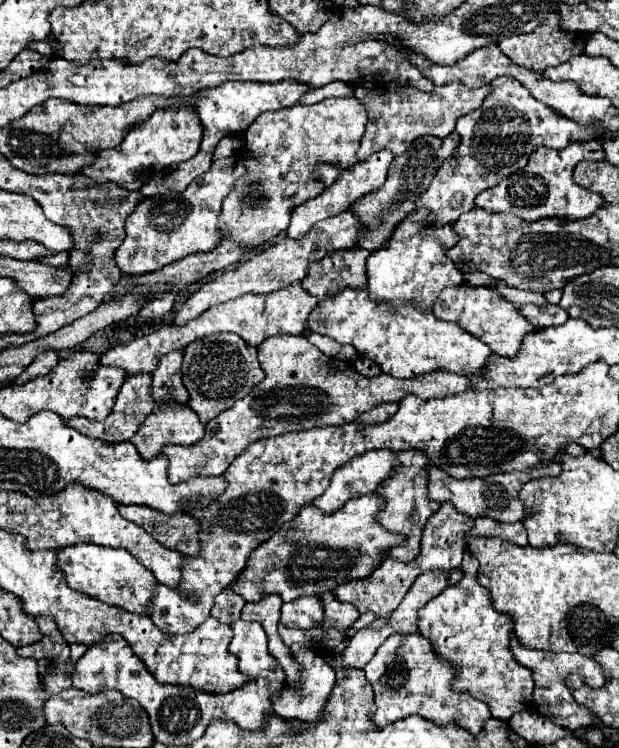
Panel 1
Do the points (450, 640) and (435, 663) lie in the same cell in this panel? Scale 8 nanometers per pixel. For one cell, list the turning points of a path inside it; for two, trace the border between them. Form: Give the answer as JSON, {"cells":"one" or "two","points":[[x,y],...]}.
{"cells":"two","points":[[420,633],[433,643],[437,654],[441,654],[441,656],[453,662],[454,667],[458,668],[457,679],[453,686],[456,691],[463,692]]}

